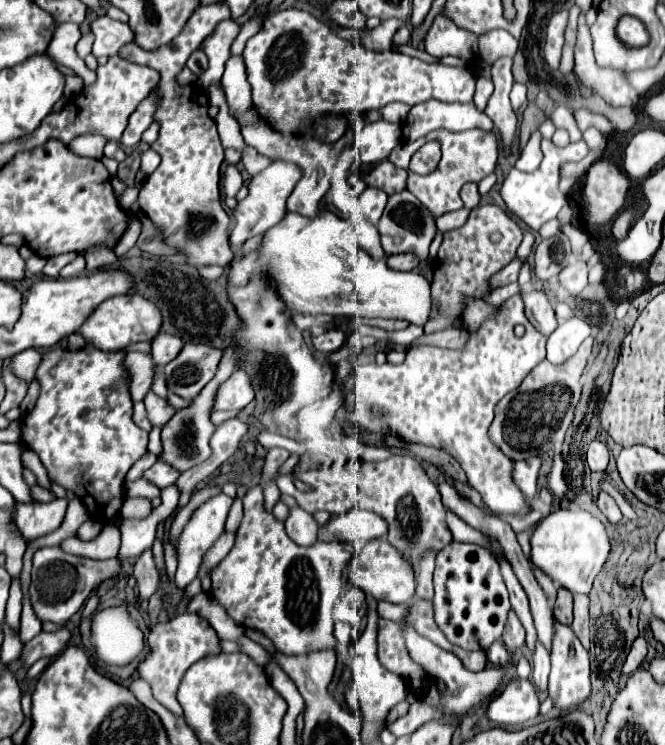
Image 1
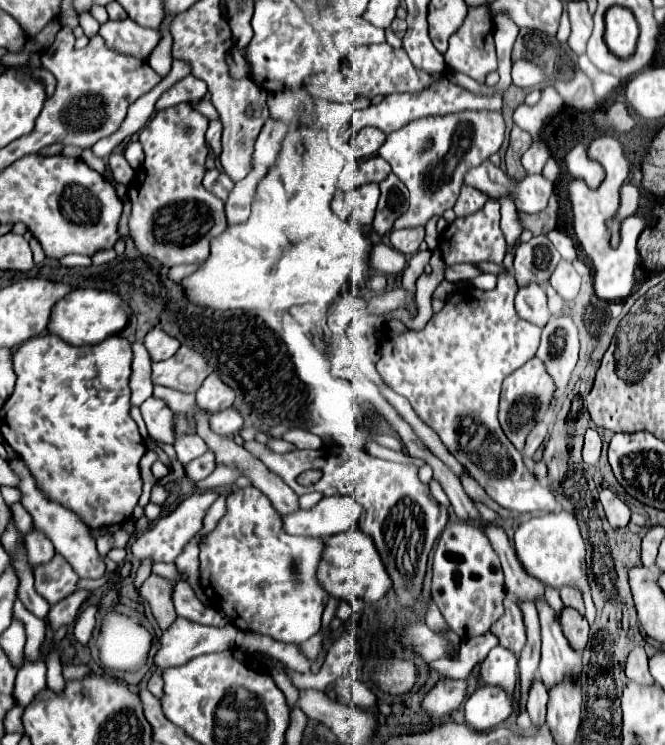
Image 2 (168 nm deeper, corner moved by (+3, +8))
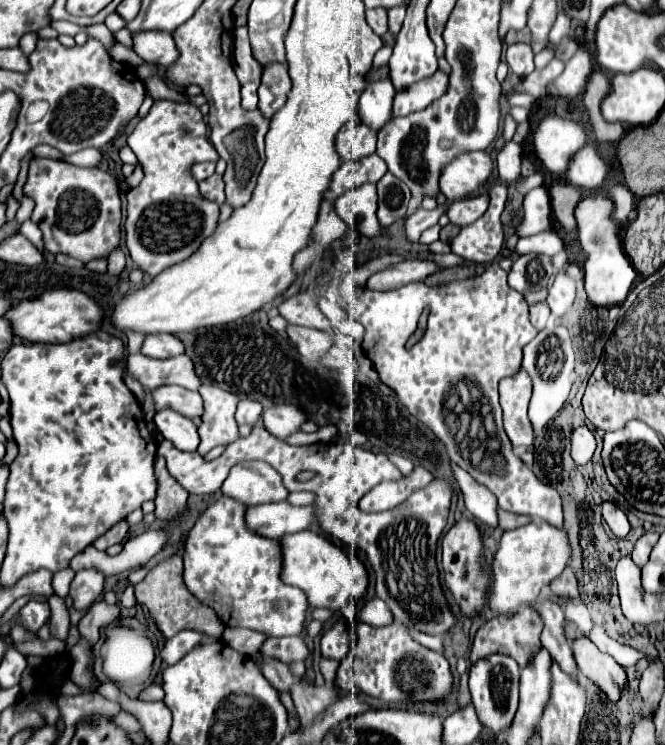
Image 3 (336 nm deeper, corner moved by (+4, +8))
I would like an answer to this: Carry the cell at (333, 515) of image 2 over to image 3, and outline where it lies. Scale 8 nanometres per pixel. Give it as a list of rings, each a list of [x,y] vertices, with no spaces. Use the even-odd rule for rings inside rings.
[[[286,501],[252,505],[244,519],[250,531],[278,539],[286,533],[298,533],[314,527],[314,507],[294,507]]]

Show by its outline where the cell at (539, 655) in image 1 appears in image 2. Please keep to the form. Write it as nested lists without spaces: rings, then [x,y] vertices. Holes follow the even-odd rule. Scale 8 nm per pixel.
[[[535,679],[527,697],[527,713],[531,715],[533,725],[539,727],[545,725],[545,705],[547,705],[547,689],[541,683],[541,679]]]

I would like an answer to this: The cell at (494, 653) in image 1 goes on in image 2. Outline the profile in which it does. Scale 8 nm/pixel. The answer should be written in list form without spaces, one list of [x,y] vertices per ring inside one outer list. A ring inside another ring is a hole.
[[[493,647],[487,655],[487,659],[479,665],[479,673],[485,683],[501,685],[507,691],[513,691],[515,667],[517,667],[517,657],[509,649]]]

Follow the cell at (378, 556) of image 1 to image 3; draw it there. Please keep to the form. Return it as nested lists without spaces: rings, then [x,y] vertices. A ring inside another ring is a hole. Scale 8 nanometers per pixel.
[[[300,531],[292,535],[282,535],[276,539],[280,543],[280,555],[284,559],[282,579],[292,587],[300,587],[312,607],[324,607],[330,611],[340,611],[350,599],[360,601],[368,589],[366,567],[352,559],[342,547],[334,545],[316,531]]]

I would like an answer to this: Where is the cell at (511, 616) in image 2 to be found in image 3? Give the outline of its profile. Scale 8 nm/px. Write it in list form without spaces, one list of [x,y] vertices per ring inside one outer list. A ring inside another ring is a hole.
[[[532,605],[522,607],[520,613],[516,613],[514,617],[492,617],[474,635],[474,643],[472,643],[472,651],[470,651],[470,663],[474,665],[478,659],[484,659],[492,653],[500,653],[500,655],[512,657],[520,667],[526,667],[530,663],[532,655],[536,655],[536,651],[542,649],[542,643],[540,643],[542,627],[544,627],[544,621]]]

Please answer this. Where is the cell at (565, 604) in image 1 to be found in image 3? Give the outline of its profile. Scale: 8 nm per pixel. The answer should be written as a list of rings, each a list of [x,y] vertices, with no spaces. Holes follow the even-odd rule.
[[[578,637],[572,649],[580,673],[588,677],[608,697],[610,703],[618,703],[622,697],[622,689],[628,683],[624,667],[618,665],[610,655],[600,653],[588,637]]]

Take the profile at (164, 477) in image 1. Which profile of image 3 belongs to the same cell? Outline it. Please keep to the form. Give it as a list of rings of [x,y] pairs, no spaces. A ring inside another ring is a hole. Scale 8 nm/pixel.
[[[202,385],[200,395],[204,399],[204,415],[198,427],[202,439],[198,453],[206,455],[212,447],[238,439],[238,425],[234,419],[238,399],[236,395],[214,385]]]

